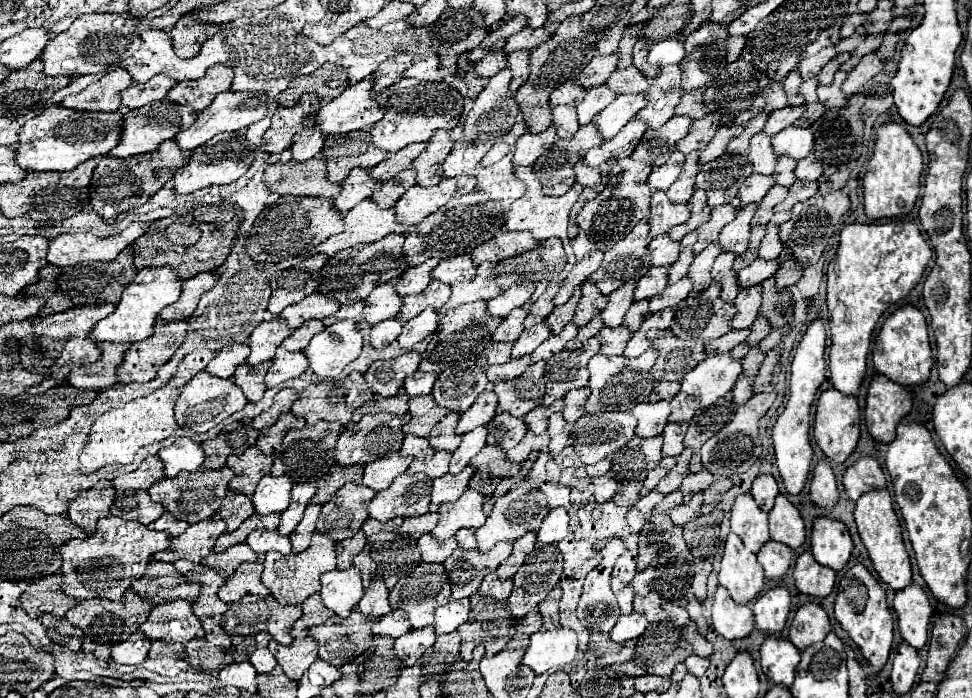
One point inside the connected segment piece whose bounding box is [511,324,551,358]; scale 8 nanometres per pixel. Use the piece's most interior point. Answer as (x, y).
(531, 338)

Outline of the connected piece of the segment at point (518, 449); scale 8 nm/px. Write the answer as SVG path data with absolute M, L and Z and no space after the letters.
M527 432L525 438L523 438L515 448L507 450L507 458L509 458L511 462L517 462L517 464L519 464L519 462L527 460L527 456L529 456L533 450L545 450L547 444L549 444L547 432L545 432L545 434L539 434L539 436Z

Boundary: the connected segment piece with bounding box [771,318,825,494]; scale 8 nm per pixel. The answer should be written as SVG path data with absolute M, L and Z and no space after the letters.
M815 318L807 324L807 330L793 354L791 362L791 388L789 388L789 400L785 410L779 414L771 438L773 438L773 448L775 448L775 460L779 474L785 482L785 488L789 494L799 494L805 486L813 450L809 444L809 412L811 404L815 400L815 392L825 380L825 324L823 320Z

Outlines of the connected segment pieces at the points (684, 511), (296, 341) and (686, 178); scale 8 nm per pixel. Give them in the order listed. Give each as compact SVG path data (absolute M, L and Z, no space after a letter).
M699 492L696 493L693 498L691 498L689 503L681 504L673 508L669 513L673 524L683 526L683 524L687 524L687 522L697 519L701 515L702 504L703 495L701 492Z
M307 320L301 328L297 328L297 330L295 330L295 332L281 344L281 348L289 350L289 352L303 350L303 348L309 344L311 336L313 336L315 332L321 332L321 330L323 330L321 320Z
M699 152L687 154L679 178L677 178L677 180L673 182L673 186L667 188L667 192L665 192L671 202L687 202L687 200L693 196L693 192L695 192L695 188L693 188L693 184L695 184L695 174L699 172L697 158L699 158Z

